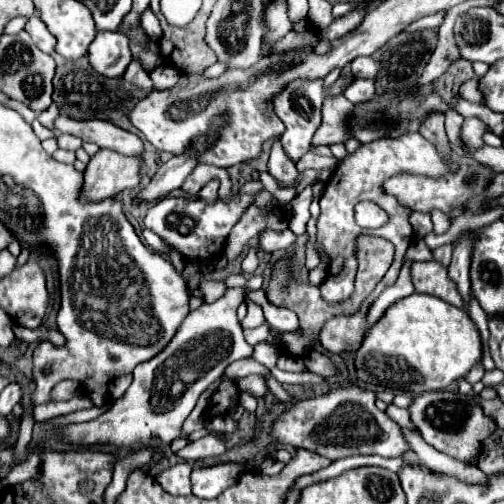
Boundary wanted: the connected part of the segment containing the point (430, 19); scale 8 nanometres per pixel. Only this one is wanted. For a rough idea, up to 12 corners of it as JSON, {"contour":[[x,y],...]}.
{"contour":[[446,11],[425,16],[406,31],[437,30]]}

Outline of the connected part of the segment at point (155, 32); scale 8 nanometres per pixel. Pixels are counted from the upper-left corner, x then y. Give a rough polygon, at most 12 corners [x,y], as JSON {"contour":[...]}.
{"contour":[[148,8],[141,15],[143,29],[157,41],[161,27],[157,17]]}

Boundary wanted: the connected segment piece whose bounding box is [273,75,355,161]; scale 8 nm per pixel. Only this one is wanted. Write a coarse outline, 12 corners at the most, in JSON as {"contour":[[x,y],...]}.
{"contour":[[355,77],[287,83],[273,97],[293,161],[311,149],[325,95],[343,95]]}

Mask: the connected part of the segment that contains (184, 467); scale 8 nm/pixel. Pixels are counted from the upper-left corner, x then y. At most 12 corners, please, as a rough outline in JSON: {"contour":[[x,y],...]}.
{"contour":[[181,461],[157,475],[171,495],[191,495],[191,465]]}

